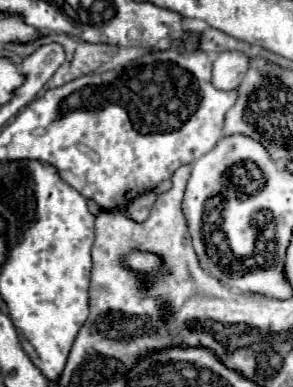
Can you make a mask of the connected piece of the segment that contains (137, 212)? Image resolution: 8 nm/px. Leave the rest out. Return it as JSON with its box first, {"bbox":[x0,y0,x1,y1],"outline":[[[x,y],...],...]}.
{"bbox":[128,191,156,221],"outline":[[[150,191],[150,193],[142,193],[138,195],[130,205],[128,205],[128,215],[136,221],[144,221],[148,215],[150,215],[150,209],[154,205],[154,199],[156,199],[156,193]]]}

